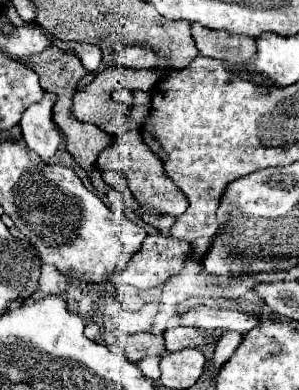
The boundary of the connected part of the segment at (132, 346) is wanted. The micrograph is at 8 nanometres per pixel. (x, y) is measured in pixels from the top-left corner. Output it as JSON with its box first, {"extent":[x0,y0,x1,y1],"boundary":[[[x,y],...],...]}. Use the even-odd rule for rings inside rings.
{"extent":[123,334,165,362],"boundary":[[[131,334],[123,340],[125,346],[125,354],[129,360],[139,362],[147,356],[159,356],[165,354],[165,342],[163,336],[155,336],[155,334]]]}

